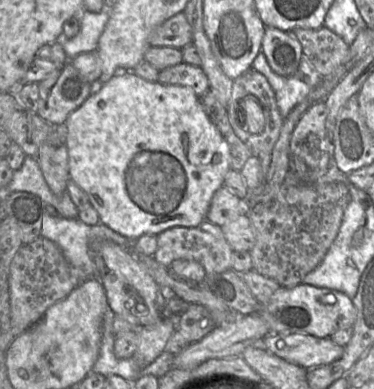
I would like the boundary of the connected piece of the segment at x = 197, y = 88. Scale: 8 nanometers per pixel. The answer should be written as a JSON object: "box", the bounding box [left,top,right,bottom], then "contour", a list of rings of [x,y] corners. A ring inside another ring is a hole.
{"box":[158,62,209,97],"contour":[[[181,62],[159,71],[158,81],[163,84],[173,84],[191,87],[198,97],[209,89],[209,80],[201,66]]]}

